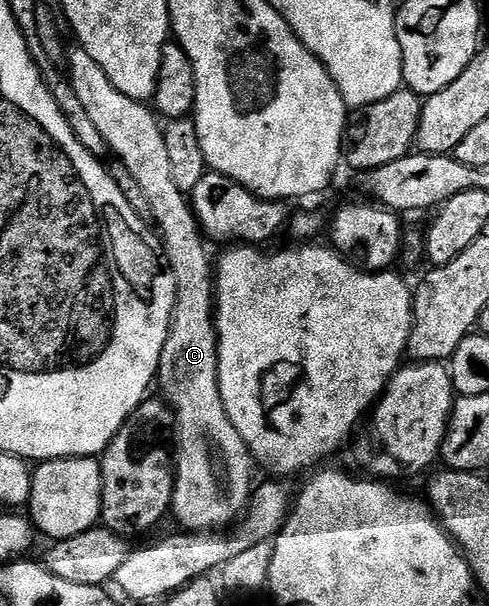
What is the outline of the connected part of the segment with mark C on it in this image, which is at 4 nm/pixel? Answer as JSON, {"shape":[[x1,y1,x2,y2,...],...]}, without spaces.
{"shape":[[78,46,72,48,72,52,70,49,65,56,65,71,71,81,73,90,77,90,77,98,85,105,85,111,89,114,90,120,97,126,97,131,105,138,108,149,115,156,114,159,118,163,123,164,125,170,129,170,129,174,133,174,133,178,137,178,137,182,145,194,145,199,149,202,149,210,151,211,150,219,153,221,154,227,162,239,163,254,167,258,167,265,171,268,171,273,175,279,175,305,173,306,173,314,169,322,169,334,165,338,165,346,161,350,159,371,157,373,157,388,163,391,161,393,162,399,166,401,173,413,173,440,175,436,175,448,173,444,175,489,173,490,169,512,172,517,175,515,176,522,183,527,180,529,187,532,206,533,212,530,227,530,242,517,243,513,247,510,248,502,251,501,253,491,253,483,251,484,251,464,253,468,253,457,251,451,247,449,245,438,241,438,241,434,237,434,237,426,233,426,233,422,225,410,225,402,221,398,221,390,219,389,219,335,215,329,215,276,213,275,213,256,211,260,210,254,207,253,207,247,209,247,208,241,203,235,202,228,199,227,199,219,195,217,195,212,191,208,188,193,186,191,182,192,179,189,178,182,175,181,175,164,171,161,171,148,167,145,166,138,163,137,162,126,159,125,161,123,160,117,144,101,134,100,125,94,121,94,121,90,117,90,117,86,113,86,113,82,109,82,105,70,101,70,101,66,97,66,97,62,93,62,93,58,89,58,89,54,83,48]]}

